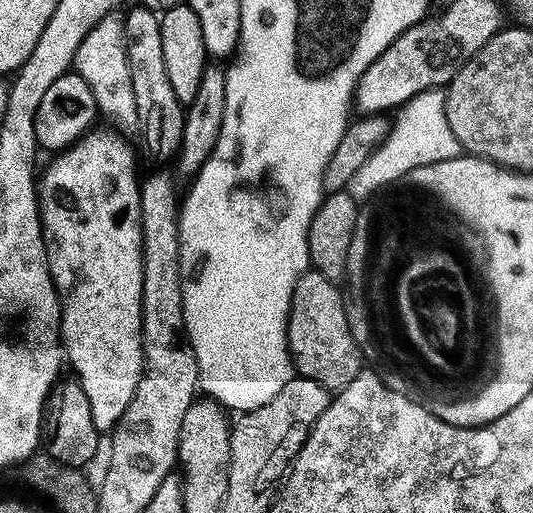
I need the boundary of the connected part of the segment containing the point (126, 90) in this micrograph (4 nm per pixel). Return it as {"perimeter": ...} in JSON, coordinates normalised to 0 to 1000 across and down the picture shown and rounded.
{"perimeter":[[[227,31],[195,33],[165,60],[139,107],[135,135],[165,162],[184,203],[186,222],[214,234],[212,242],[223,253],[261,250],[255,185],[248,185],[248,146],[236,105],[236,51]]]}

